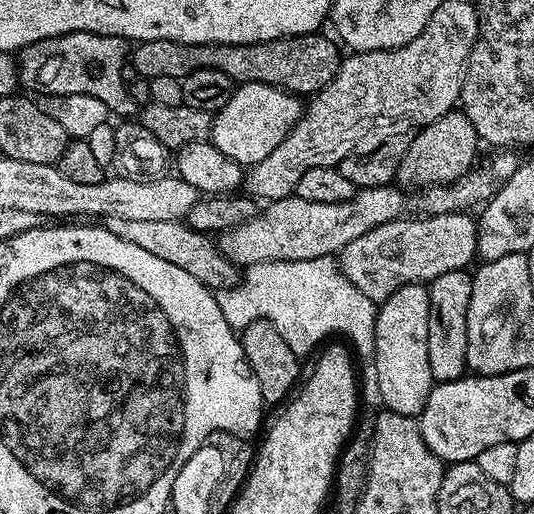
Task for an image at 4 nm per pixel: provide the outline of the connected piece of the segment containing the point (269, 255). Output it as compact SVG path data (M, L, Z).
M500 149L479 165L473 166L472 170L455 179L453 183L433 183L431 185L421 186L413 195L407 195L405 188L400 185L389 185L387 187L366 187L357 190L354 197L346 201L306 201L300 199L295 193L286 199L274 199L267 204L268 207L261 210L249 223L243 223L237 227L231 227L230 230L223 232L219 236L218 246L223 251L227 259L232 260L237 265L251 265L254 263L269 263L270 261L306 261L314 257L326 257L327 255L335 256L343 251L350 241L355 241L357 237L362 237L362 233L370 233L383 223L389 223L395 219L405 217L420 217L425 215L445 215L462 211L471 212L471 207L479 208L481 205L494 198L500 192L500 186L503 185L509 177L516 172L518 166L517 152L512 149Z

